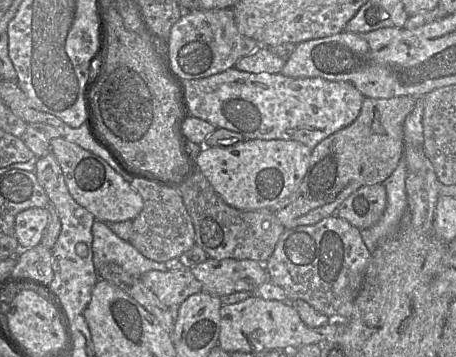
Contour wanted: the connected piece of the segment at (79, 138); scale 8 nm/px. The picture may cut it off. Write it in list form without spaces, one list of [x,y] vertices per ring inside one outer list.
[[[89,121],[83,123],[79,128],[72,128],[64,125],[63,134],[66,140],[73,142],[81,148],[99,156],[106,161],[118,174],[120,174],[127,182],[132,181],[123,170],[125,170],[117,159],[113,156],[108,148],[103,146],[92,132]]]

